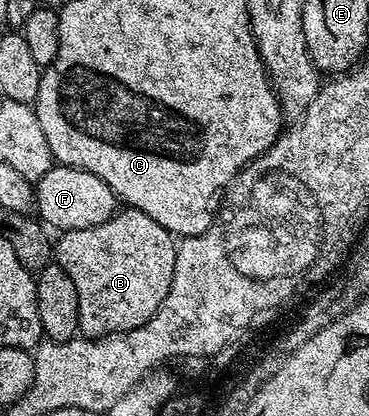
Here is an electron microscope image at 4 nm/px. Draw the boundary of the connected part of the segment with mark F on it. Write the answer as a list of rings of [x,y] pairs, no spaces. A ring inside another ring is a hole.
[[[53,165],[52,170],[46,172],[46,176],[42,176],[40,181],[35,183],[35,187],[35,213],[45,227],[53,231],[56,229],[56,232],[94,228],[98,224],[106,224],[106,220],[110,220],[118,210],[118,199],[110,184],[73,166]]]

